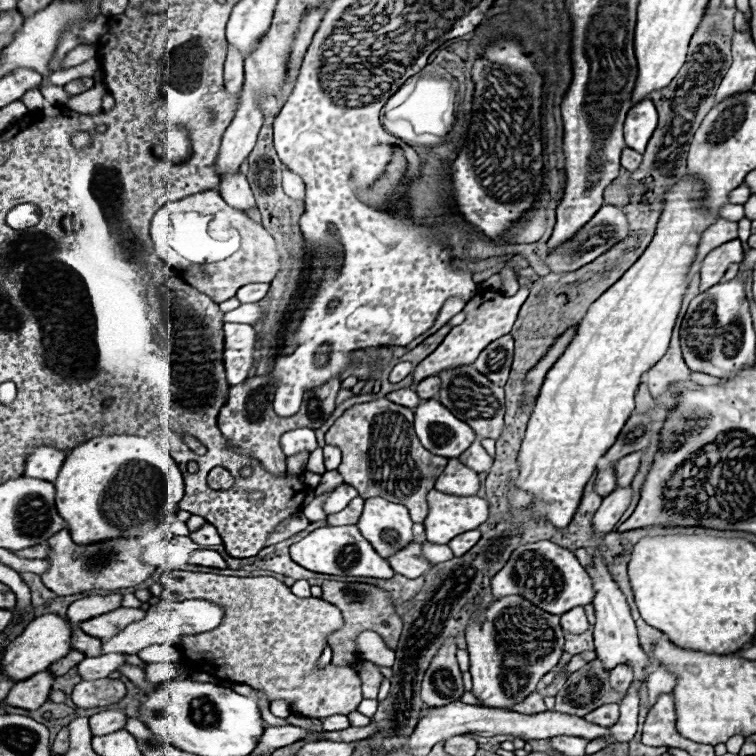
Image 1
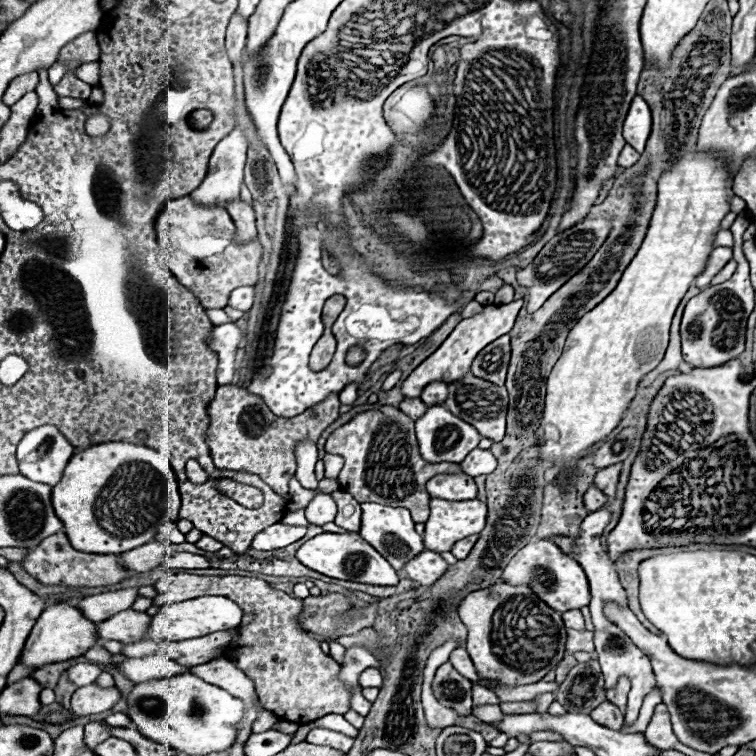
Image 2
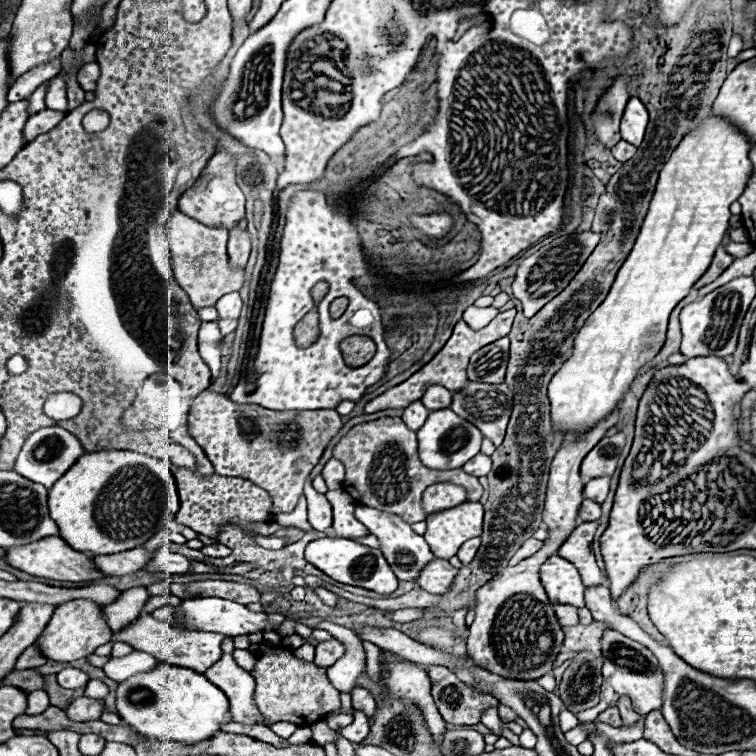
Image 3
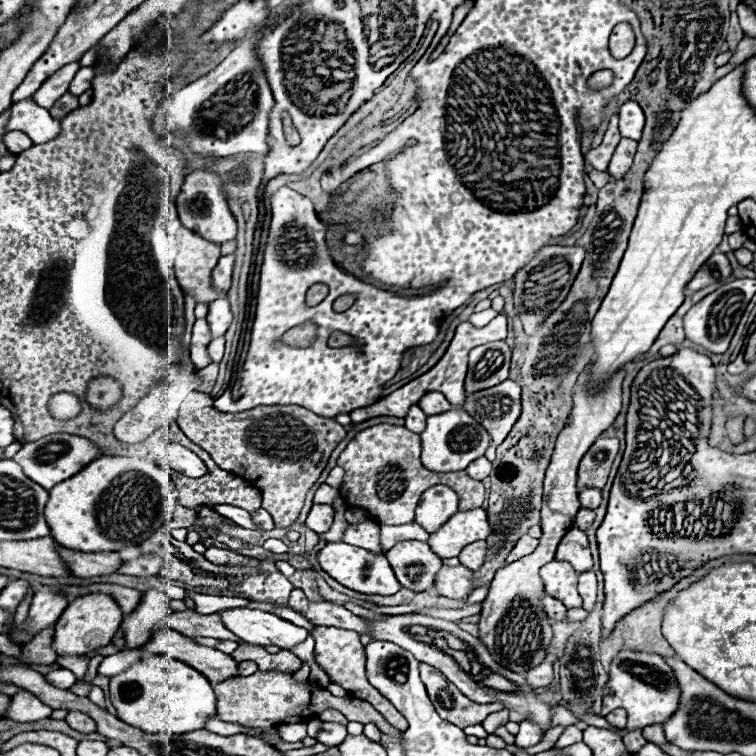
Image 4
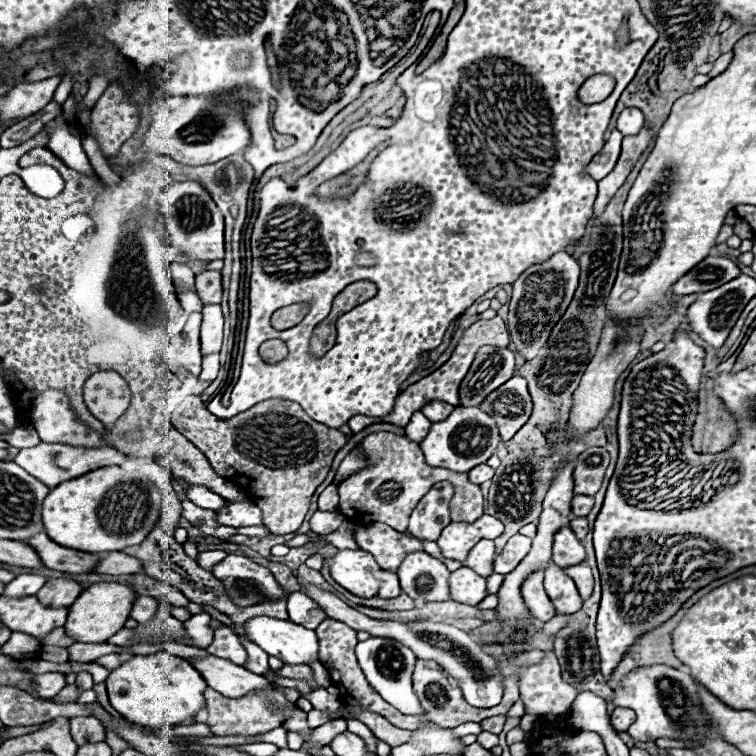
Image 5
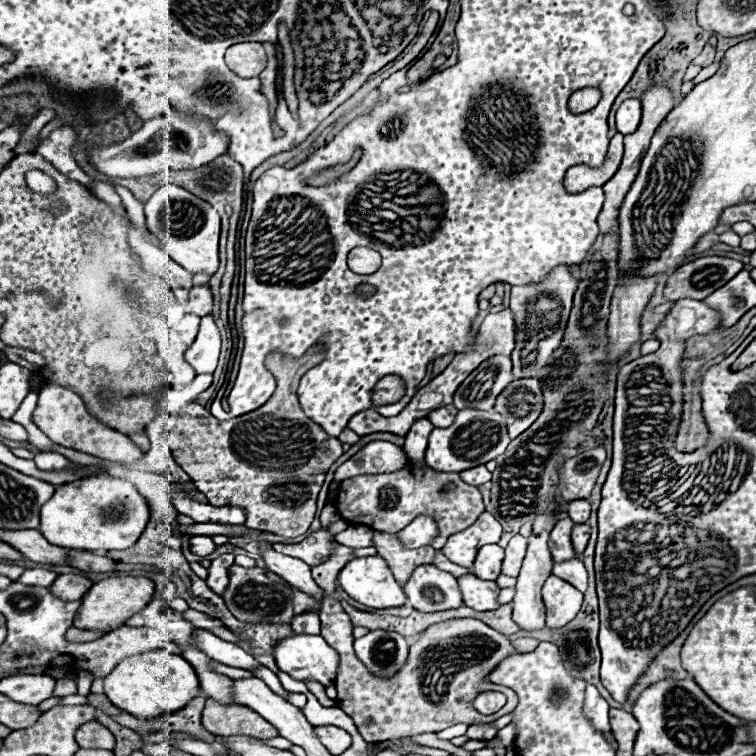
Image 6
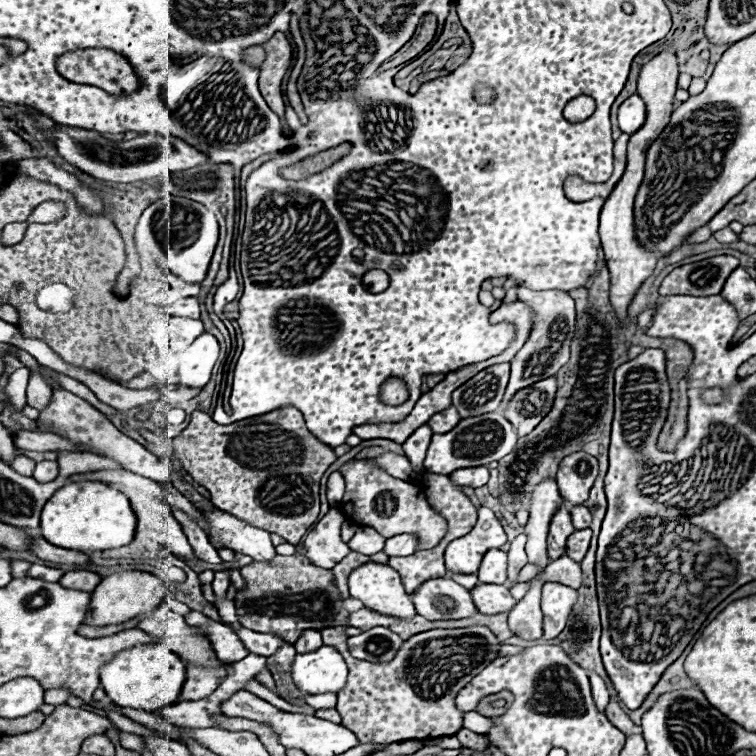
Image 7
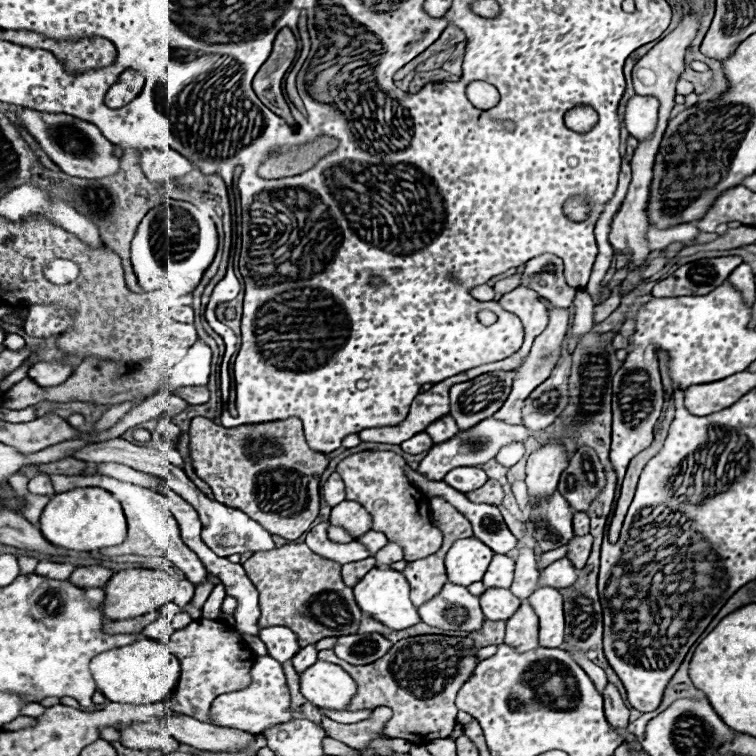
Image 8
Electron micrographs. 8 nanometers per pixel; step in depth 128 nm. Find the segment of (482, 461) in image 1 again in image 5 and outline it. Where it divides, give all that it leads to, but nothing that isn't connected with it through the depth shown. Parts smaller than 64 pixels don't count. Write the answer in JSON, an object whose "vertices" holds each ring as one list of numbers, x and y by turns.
{"vertices":[[488,464,474,466,474,468,468,472,468,478,470,478,470,482,474,482,474,484,482,484,482,482,490,480,492,476,494,476,494,468,490,468]]}

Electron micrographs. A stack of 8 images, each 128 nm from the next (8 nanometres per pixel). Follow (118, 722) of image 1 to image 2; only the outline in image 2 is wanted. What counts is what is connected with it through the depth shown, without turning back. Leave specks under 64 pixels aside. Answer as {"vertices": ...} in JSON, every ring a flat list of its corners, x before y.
{"vertices":[[88,722,84,730,84,740,88,748,94,748,96,742,104,742,104,738,110,738,110,728,104,722]]}

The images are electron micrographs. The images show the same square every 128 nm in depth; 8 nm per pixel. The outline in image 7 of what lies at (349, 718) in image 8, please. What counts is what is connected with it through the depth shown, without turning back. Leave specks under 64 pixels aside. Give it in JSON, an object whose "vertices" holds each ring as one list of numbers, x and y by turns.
{"vertices":[[330,692,318,695,306,694,305,700,315,710,330,709,336,707,337,695]]}

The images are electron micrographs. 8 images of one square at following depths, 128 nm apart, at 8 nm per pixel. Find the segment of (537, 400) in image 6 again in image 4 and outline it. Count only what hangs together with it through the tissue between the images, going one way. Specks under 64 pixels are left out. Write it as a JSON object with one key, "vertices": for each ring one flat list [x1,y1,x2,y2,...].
{"vertices":[[506,380,488,390,468,394,464,404,454,408,468,410,468,414,472,414,472,418,476,418,476,422,488,430,492,446,498,446,504,442,520,414,520,386,512,380]]}

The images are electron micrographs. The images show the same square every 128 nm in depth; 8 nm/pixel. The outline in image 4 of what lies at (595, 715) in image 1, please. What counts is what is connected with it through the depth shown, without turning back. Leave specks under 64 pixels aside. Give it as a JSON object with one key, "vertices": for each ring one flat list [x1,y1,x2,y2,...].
{"vertices":[[622,708,618,710,612,710,608,716,606,716,608,724,610,726,616,726,616,728,626,728,626,712]]}

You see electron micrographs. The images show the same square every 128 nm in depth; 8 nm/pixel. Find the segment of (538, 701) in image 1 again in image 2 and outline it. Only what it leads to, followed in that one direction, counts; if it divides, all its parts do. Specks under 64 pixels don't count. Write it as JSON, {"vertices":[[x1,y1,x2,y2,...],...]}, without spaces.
{"vertices":[[500,702,504,714,532,714,536,710,536,702]]}

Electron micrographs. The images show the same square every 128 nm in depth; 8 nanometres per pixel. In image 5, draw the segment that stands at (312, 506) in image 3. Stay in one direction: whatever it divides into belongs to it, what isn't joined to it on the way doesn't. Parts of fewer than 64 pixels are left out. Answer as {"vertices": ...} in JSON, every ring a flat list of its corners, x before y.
{"vertices":[[316,512,312,518,310,518,310,530,314,534,330,534,334,532,338,526,342,524,342,516,340,514,334,514,334,512]]}

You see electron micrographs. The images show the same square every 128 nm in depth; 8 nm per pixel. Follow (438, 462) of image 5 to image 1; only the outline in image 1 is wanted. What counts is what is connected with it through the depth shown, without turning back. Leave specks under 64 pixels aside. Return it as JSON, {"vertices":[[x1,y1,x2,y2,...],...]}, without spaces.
{"vertices":[[434,398,420,402,416,408,414,428,422,446,444,458,458,458,476,438,468,424,460,422]]}

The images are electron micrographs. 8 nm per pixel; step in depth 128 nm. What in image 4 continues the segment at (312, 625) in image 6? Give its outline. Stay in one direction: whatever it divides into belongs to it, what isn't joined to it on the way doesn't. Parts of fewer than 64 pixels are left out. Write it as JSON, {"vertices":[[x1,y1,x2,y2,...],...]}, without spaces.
{"vertices":[[294,588,288,600,288,606,294,608,311,622,318,622,320,626,336,626,336,628,346,628,346,630,356,630,358,634,366,634,372,638,370,634,370,626,364,618,354,616,350,610,346,610,344,606,338,606,332,602,312,603,306,600,304,592,300,588]]}

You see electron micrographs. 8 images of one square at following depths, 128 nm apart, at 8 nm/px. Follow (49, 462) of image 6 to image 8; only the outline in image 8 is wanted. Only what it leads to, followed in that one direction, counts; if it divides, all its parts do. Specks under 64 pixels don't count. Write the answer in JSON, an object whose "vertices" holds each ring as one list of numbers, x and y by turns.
{"vertices":[[38,474,34,476,30,482,28,482,28,490,34,492,34,494,54,494,54,488,52,488,52,480,48,474]]}

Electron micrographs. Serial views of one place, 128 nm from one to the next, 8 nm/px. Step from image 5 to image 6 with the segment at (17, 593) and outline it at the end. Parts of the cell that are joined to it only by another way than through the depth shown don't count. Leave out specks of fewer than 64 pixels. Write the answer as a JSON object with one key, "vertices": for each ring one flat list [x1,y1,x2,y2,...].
{"vertices":[[24,570,24,574,18,578,18,582,26,584,26,586,42,586,42,588,48,588,54,580,56,580,58,574,50,572,50,570]]}

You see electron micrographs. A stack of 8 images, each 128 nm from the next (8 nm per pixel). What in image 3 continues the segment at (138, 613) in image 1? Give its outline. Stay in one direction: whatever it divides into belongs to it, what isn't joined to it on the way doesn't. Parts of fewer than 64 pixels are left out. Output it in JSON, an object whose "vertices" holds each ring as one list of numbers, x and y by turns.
{"vertices":[[144,614,140,618,136,618,132,624,128,624,126,628,114,632,112,640,120,640,120,642,130,644,136,650,144,650,144,652,152,654,154,658,158,658,160,662,172,662,176,666,184,666,184,668,190,668,190,670,196,670,196,672,206,672,214,662,220,660,220,656,222,656,220,646,226,640,226,636,216,634,216,632,180,634,170,624,156,620,152,614]]}

